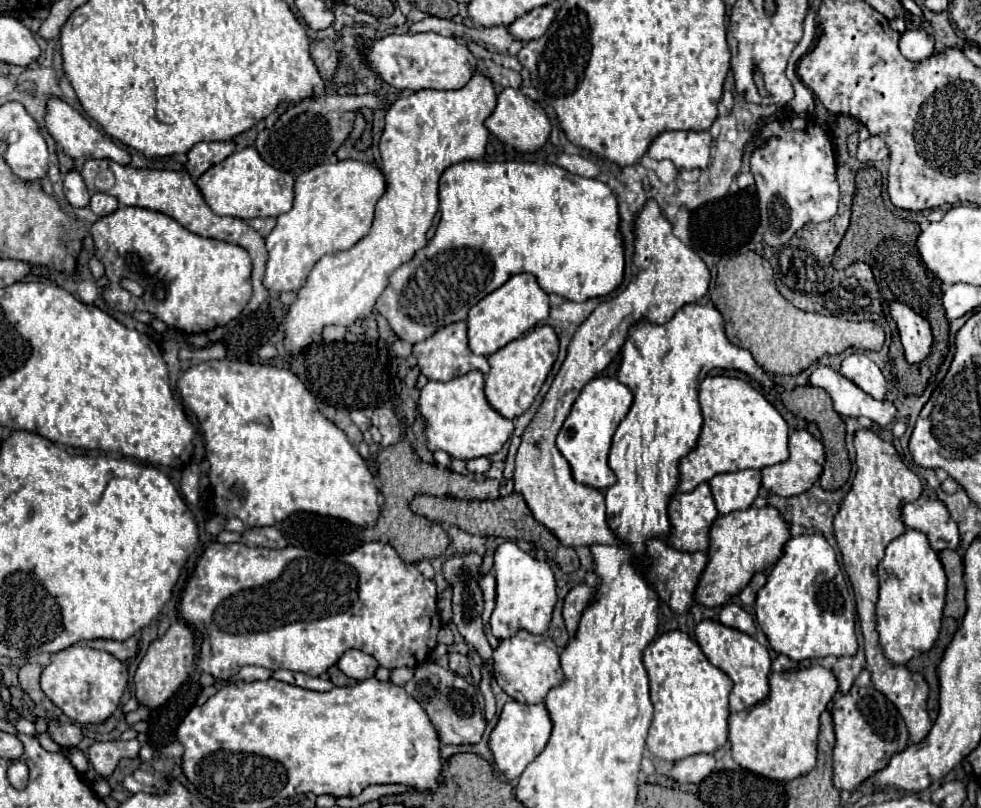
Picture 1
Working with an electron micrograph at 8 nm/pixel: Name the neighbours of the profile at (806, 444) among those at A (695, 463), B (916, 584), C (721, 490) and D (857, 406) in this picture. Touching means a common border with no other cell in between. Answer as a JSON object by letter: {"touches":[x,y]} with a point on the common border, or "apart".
{"A":{"touches":[786,459]},"B":"apart","C":{"touches":[761,478]},"D":"apart"}

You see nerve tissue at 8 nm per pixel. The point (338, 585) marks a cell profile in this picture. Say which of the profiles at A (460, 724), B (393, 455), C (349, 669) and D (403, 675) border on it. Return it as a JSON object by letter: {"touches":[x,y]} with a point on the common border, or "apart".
{"A":{"touches":[419,664]},"B":{"touches":[397,552]},"C":{"touches":[359,651]},"D":{"touches":[402,667]}}

